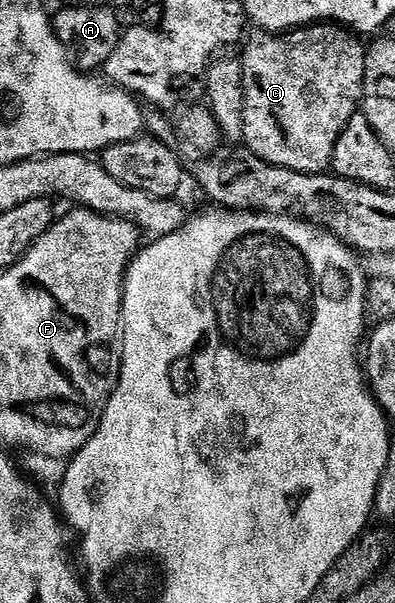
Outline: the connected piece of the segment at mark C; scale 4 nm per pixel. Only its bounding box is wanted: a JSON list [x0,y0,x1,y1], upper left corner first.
[240,24,367,174]

